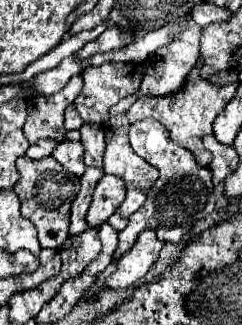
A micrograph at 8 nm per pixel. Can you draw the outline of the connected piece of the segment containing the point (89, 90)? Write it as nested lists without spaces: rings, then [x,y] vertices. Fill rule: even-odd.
[[[105,63],[101,67],[87,67],[83,71],[83,91],[79,93],[79,97],[73,101],[77,113],[81,115],[81,119],[85,123],[99,123],[105,125],[107,117],[109,117],[109,109],[123,97],[137,93],[139,83],[143,77],[143,69],[141,65],[133,65],[133,63]]]

